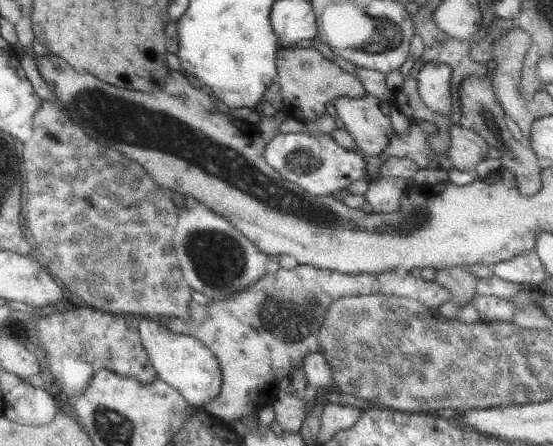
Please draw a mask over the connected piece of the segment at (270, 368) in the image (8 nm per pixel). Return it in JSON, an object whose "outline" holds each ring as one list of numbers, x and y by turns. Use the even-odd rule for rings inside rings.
{"outline":[[298,264,292,269,279,268,274,273,264,273,247,288,220,300,210,299,204,306,191,299,188,320,174,316,159,319,168,331,196,338,214,354,222,385,220,393,201,409,228,422,258,411,262,407,258,405,259,395,272,395,274,385,280,383,292,367,302,367,304,355,321,352,316,333,332,301,370,294,410,298,428,308,437,308,452,298,434,279,424,280,412,271,347,274],[238,329,242,329,240,335]]}

